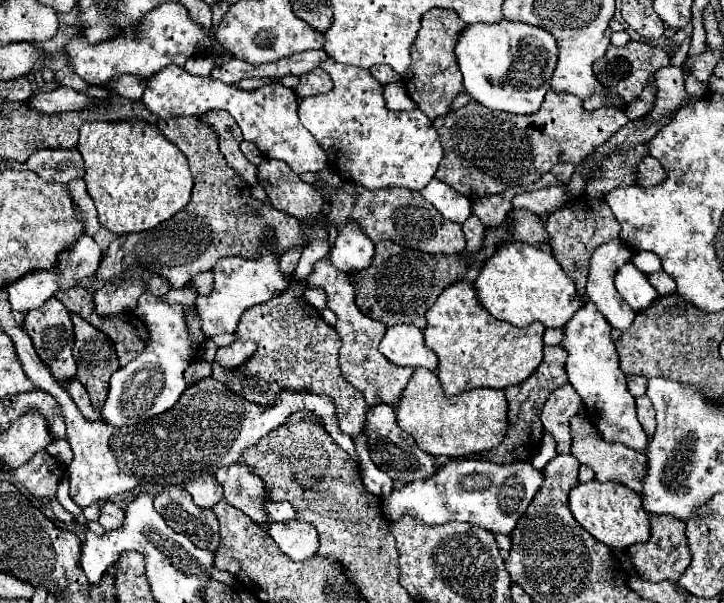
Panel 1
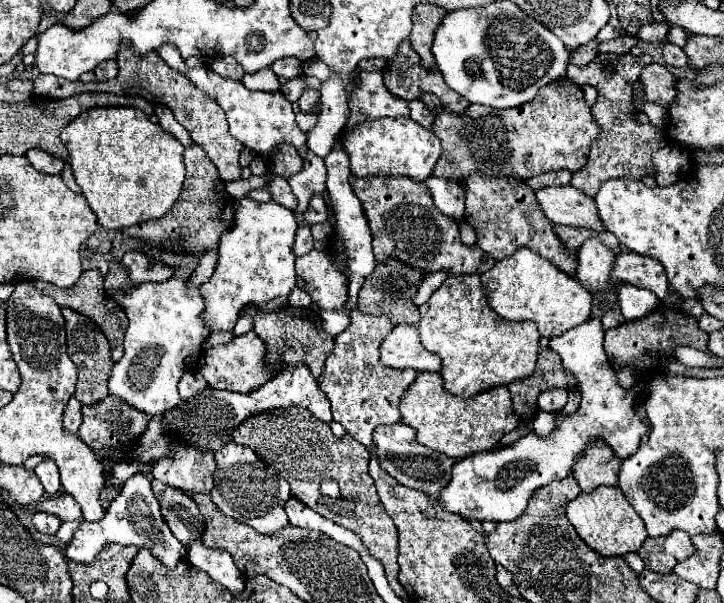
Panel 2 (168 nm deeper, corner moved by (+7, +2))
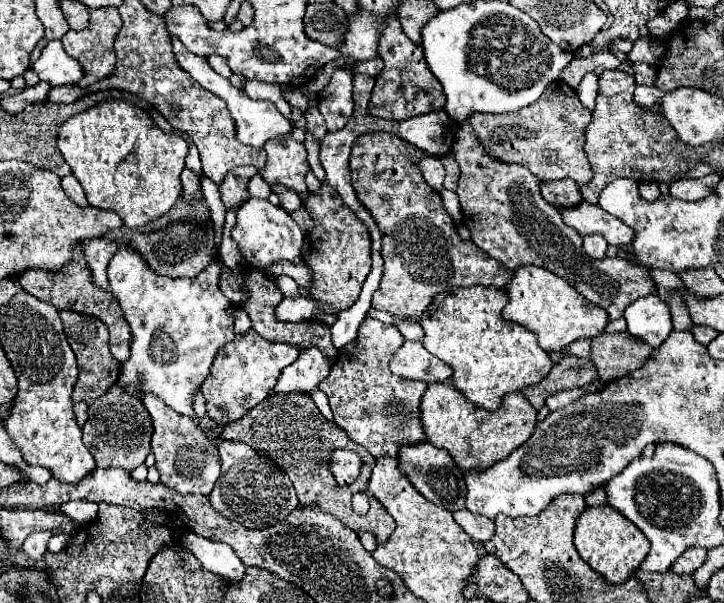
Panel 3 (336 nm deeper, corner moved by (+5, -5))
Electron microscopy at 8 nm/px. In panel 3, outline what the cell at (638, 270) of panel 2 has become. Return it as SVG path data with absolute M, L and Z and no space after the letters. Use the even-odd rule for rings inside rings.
M467 120L459 125L453 153L461 169L457 195L461 199L463 223L471 231L471 241L493 259L499 259L509 271L527 263L549 269L579 289L579 293L585 295L593 305L603 307L609 321L623 317L623 311L635 299L653 295L657 291L649 269L639 263L619 257L605 257L601 261L587 259L587 255L583 255L581 237L577 231L567 227L557 207L549 205L541 197L541 181L521 165L505 165L493 159L479 145Z

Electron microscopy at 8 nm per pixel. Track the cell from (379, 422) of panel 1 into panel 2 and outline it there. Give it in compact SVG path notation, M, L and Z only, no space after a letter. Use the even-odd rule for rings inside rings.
M397 422L397 424L391 424L391 426L379 426L373 434L379 464L387 474L391 474L403 486L427 492L427 494L437 498L441 494L441 488L445 488L447 480L451 480L451 468L453 468L455 460L441 454L441 452L435 452L435 450L429 450L429 448L421 446L417 442L415 434L417 434L415 428L409 428L403 422Z

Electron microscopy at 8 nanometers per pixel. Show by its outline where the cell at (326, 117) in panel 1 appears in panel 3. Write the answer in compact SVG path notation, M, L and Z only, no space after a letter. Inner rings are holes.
M423 151L423 157L415 163L421 169L421 175L425 179L425 183L429 187L433 187L435 191L443 189L443 177L445 177L445 169L441 165L441 159L435 155L429 155L427 151Z

